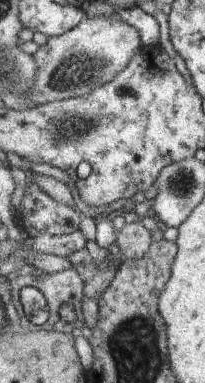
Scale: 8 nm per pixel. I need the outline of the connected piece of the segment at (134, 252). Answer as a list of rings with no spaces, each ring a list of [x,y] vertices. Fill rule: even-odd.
[[[135,220],[121,228],[117,242],[126,259],[139,260],[148,255],[155,238],[155,234],[147,230],[141,221]]]

